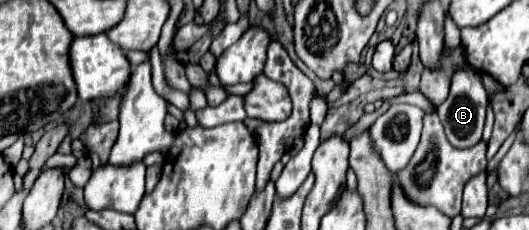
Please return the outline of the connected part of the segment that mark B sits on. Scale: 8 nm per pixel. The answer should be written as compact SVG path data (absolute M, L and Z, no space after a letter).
M469 66L461 70L461 74L453 76L449 98L437 108L437 114L443 122L447 140L455 148L471 148L481 140L481 132L485 126L485 114L487 114L487 92L481 82L481 74L471 70Z

